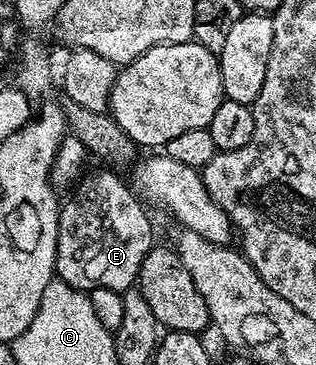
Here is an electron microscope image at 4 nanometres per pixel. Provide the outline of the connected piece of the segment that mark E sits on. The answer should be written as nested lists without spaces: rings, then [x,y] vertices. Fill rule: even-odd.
[[[112,169],[95,170],[84,173],[74,187],[71,198],[62,203],[58,220],[56,275],[60,281],[84,292],[97,287],[109,288],[122,293],[130,289],[137,281],[144,258],[155,244],[153,226],[141,206],[142,201]]]

